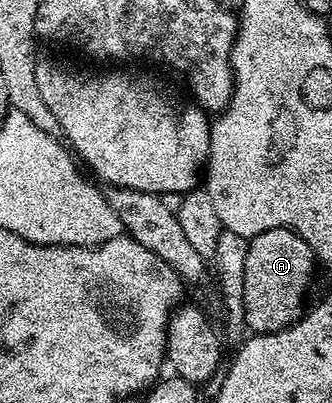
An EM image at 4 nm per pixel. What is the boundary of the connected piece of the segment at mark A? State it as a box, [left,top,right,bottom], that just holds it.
[243,229,315,334]

